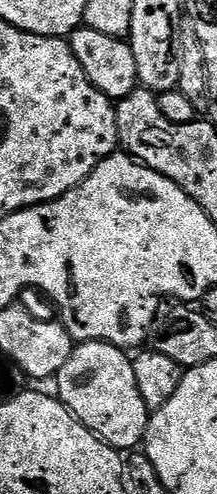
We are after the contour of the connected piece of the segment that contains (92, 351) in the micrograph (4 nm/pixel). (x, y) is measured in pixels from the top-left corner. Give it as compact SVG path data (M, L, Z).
M106 341L78 344L67 363L63 363L57 372L55 384L61 404L113 449L133 451L144 442L151 411L143 403L143 395L139 395L133 362L126 350Z

